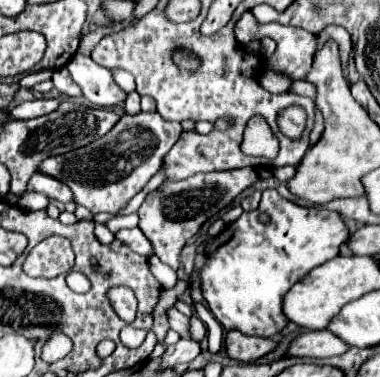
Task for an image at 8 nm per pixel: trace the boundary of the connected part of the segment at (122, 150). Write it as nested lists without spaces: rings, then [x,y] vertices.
[[[138,112],[134,116],[124,114],[118,120],[118,124],[110,130],[110,134],[98,138],[96,142],[92,142],[80,150],[46,158],[46,162],[42,162],[36,172],[48,174],[48,176],[64,182],[74,192],[76,204],[86,206],[92,214],[98,214],[98,212],[116,214],[134,194],[138,194],[150,182],[152,176],[158,174],[158,170],[164,164],[164,154],[168,154],[168,150],[178,142],[180,134],[182,134],[180,122],[168,122],[158,112]]]

